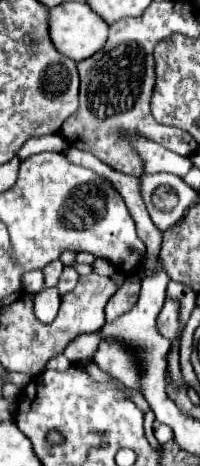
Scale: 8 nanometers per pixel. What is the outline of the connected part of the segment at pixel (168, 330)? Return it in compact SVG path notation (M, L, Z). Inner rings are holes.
M166 300L162 312L158 314L156 328L158 328L158 332L164 338L168 338L168 340L174 340L176 338L176 334L180 332L180 326L178 326L178 302Z

